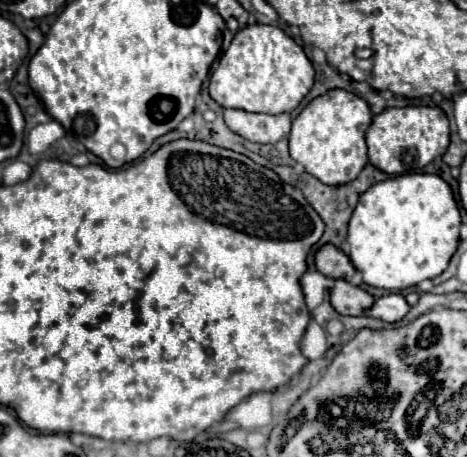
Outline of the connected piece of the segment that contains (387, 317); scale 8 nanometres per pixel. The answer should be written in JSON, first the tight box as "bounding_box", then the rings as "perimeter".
{"bounding_box":[365,294,411,322],"perimeter":[[[387,294],[387,296],[377,298],[373,308],[367,310],[365,314],[385,320],[385,322],[401,322],[409,310],[411,310],[411,306],[407,304],[403,294]]]}

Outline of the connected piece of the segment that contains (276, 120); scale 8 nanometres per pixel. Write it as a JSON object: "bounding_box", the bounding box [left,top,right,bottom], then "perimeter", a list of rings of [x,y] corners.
{"bounding_box":[225,110,291,144],"perimeter":[[[225,110],[225,124],[245,140],[259,144],[275,144],[291,130],[289,114],[251,114],[245,110]]]}

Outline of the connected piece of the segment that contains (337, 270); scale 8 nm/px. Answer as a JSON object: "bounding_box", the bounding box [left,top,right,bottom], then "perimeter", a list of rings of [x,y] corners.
{"bounding_box":[315,244,357,280],"perimeter":[[[325,244],[317,256],[315,256],[315,266],[321,274],[333,278],[333,280],[351,280],[353,274],[357,272],[353,262],[349,260],[349,256],[337,248],[333,248],[331,244]]]}

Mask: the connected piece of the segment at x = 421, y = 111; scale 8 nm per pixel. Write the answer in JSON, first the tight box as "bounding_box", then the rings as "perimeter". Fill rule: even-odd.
{"bounding_box":[367,106,449,174],"perimeter":[[[437,106],[387,108],[373,118],[367,130],[369,162],[387,174],[421,172],[437,156],[443,156],[447,146],[449,146],[449,118]]]}

